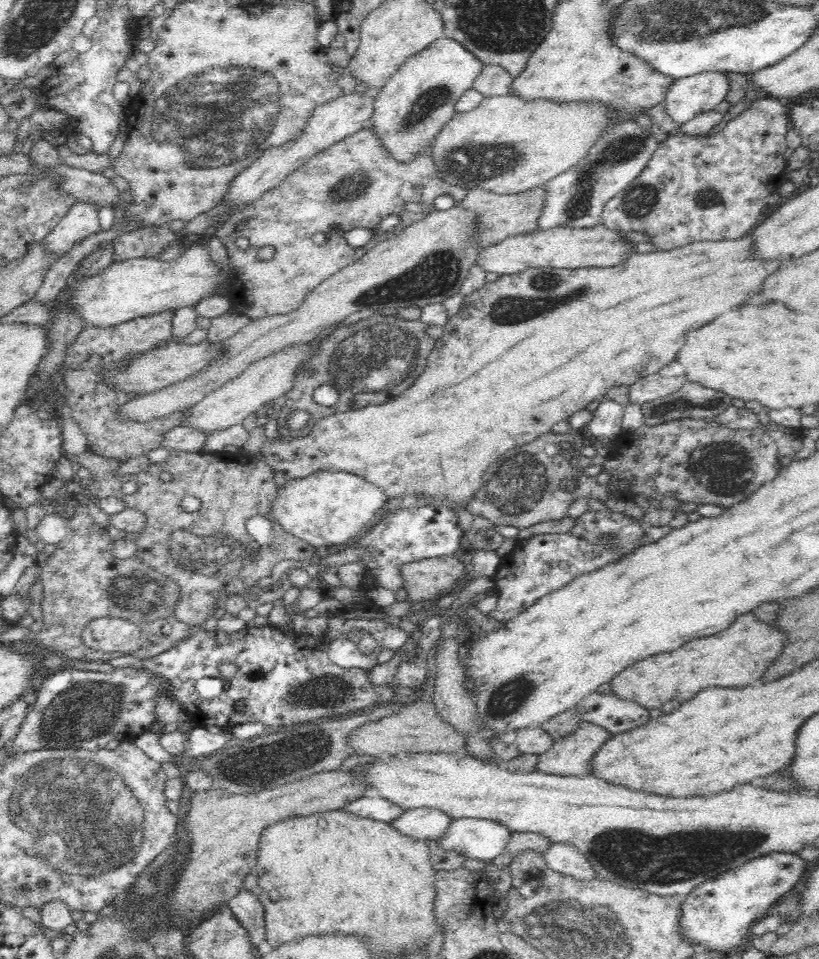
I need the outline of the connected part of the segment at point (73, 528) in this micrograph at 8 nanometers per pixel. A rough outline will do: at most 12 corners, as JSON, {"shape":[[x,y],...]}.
{"shape":[[86,504],[42,562],[44,625],[28,638],[66,661],[105,617],[144,632],[142,660],[188,638],[180,585],[112,537]]}

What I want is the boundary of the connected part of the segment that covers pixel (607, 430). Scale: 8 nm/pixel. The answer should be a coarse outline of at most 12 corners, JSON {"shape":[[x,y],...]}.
{"shape":[[604,399],[585,436],[606,443],[622,434],[624,406]]}

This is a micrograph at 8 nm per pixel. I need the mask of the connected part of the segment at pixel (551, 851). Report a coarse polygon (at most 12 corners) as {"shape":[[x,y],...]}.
{"shape":[[552,843],[548,868],[576,880],[594,880],[590,861],[570,843]]}

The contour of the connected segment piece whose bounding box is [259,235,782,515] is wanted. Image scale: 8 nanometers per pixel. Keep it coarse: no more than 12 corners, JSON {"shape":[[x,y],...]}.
{"shape":[[750,235],[463,298],[384,404],[259,452],[466,505],[782,262]]}

